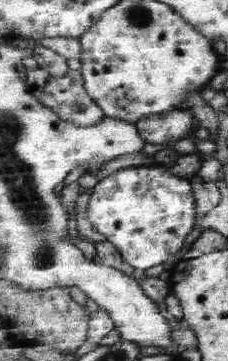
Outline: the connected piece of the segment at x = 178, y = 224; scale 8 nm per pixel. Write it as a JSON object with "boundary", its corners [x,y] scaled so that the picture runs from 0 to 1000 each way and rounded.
{"boundary":[[[741,457],[575,460],[513,471],[434,501],[399,526],[377,571],[377,601],[417,640],[522,687],[544,723],[592,745],[654,745],[724,729],[763,709],[803,709],[816,662],[860,626],[864,560],[833,496],[741,474]]]}

